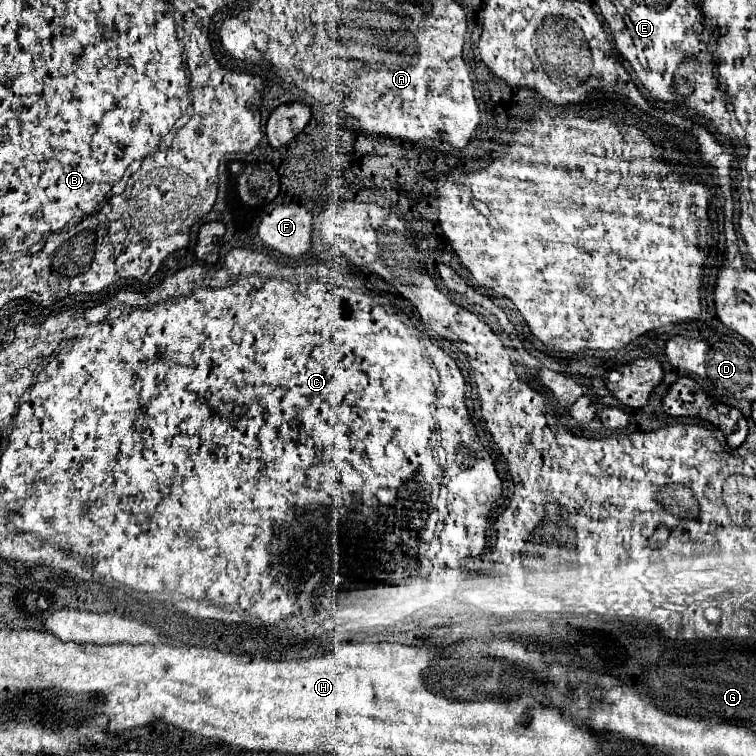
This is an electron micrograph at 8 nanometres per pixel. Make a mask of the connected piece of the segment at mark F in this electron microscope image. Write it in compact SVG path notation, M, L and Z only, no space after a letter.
M274 206L260 222L262 242L286 256L300 256L310 248L312 214L302 206Z

